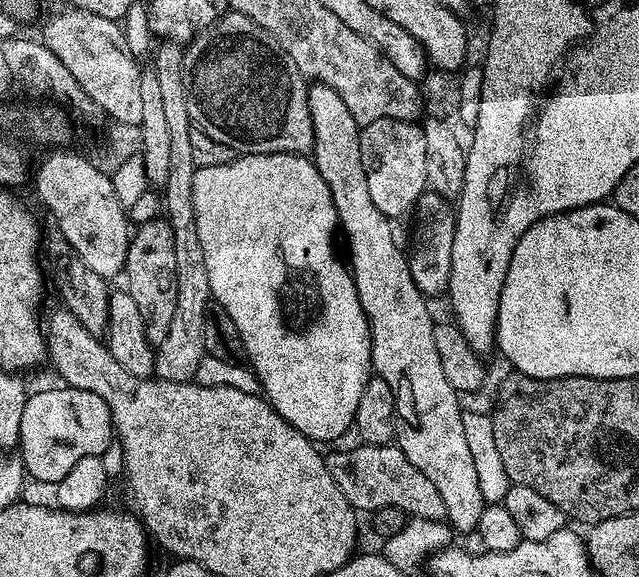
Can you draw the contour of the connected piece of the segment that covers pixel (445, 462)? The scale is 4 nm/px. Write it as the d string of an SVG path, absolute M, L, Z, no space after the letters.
M321 84L311 85L309 92L308 108L314 129L312 161L320 176L324 176L324 184L328 184L341 237L346 237L346 246L350 249L348 269L354 278L360 304L370 325L370 365L375 375L388 382L392 396L395 397L396 445L404 452L404 456L408 456L408 460L412 460L412 464L416 464L416 468L420 468L420 472L424 472L424 476L428 476L428 480L432 480L432 484L436 484L436 488L440 488L440 496L444 499L446 509L445 519L449 525L457 533L458 530L462 534L469 530L470 533L477 531L480 516L484 516L484 508L488 503L484 500L480 476L476 476L476 460L472 460L472 451L469 450L468 440L464 436L463 399L459 391L454 390L452 384L448 384L448 376L444 376L440 356L436 353L436 318L430 315L430 310L426 307L427 295L422 294L412 280L407 255L394 239L394 230L390 227L393 226L391 219L386 218L380 208L376 208L376 203L368 192L368 176L364 176L364 164L360 160L360 127L341 100L339 92Z

